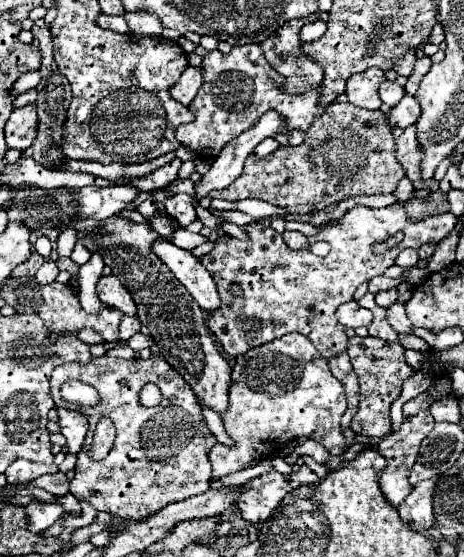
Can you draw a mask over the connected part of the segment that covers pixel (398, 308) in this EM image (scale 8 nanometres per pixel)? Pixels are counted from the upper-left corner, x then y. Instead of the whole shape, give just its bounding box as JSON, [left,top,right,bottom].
[386,303,410,335]

